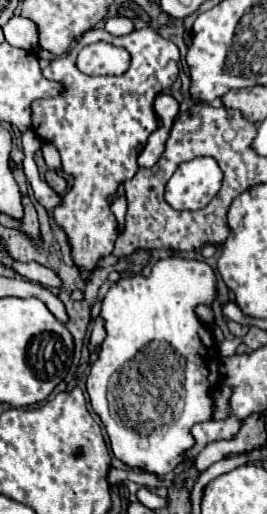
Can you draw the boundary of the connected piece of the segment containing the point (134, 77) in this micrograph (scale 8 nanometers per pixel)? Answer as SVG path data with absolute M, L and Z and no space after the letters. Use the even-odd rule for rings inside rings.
M137 29L125 37L113 37L107 31L89 31L89 35L81 35L65 55L53 59L43 69L43 75L61 81L65 93L55 99L31 103L33 131L41 141L51 141L59 149L63 173L73 175L73 187L63 195L63 205L53 211L53 219L67 235L71 259L79 269L81 279L87 281L99 261L113 251L119 225L109 209L107 197L113 197L117 187L125 179L133 179L139 171L137 155L145 147L147 137L159 127L153 99L177 79L179 49L173 41L159 37L155 29ZM75 59L79 69L75 67ZM79 71L87 75L125 75L79 77Z

